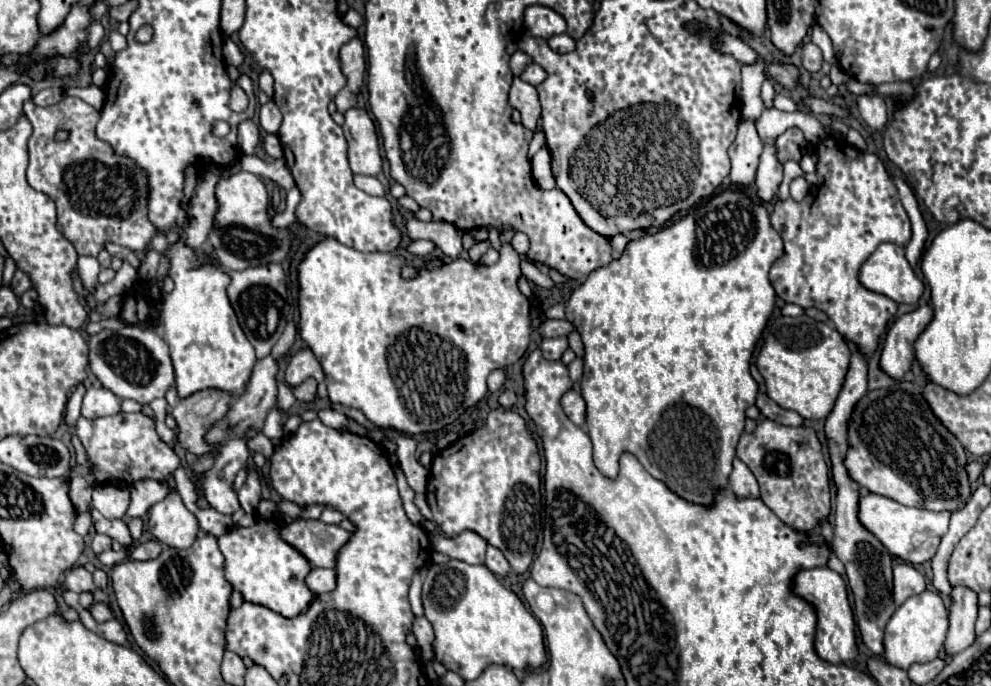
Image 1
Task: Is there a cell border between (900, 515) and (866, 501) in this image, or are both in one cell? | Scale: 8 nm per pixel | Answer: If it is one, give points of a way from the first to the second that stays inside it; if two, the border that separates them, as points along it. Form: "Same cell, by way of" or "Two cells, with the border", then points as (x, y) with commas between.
Same cell, by way of (871, 515)

